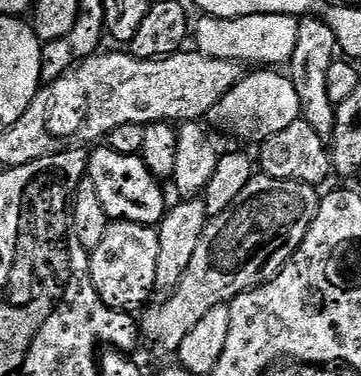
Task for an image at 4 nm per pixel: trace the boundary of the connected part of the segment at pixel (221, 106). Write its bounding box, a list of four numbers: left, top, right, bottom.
[206,72,302,142]

